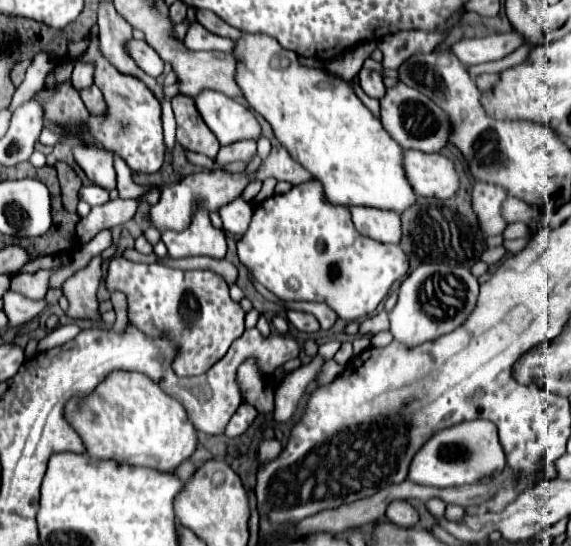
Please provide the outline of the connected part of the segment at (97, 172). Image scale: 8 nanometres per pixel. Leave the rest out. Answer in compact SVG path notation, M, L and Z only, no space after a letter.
M79 142L71 146L75 162L83 168L87 178L93 184L99 184L107 190L115 188L115 168L113 168L113 152L99 146L97 142Z

